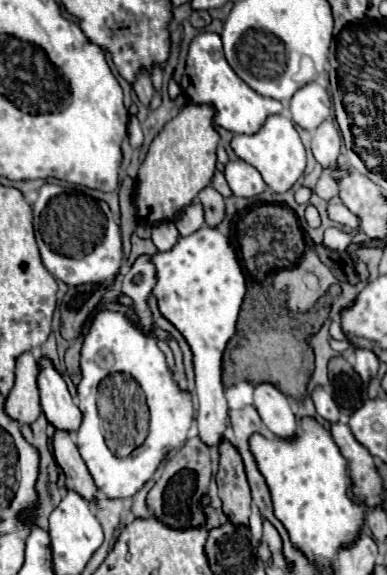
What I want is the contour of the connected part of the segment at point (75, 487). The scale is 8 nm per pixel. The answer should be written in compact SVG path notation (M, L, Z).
M56 431L56 435L54 435L54 457L66 475L68 489L82 495L88 503L96 503L96 491L98 491L96 483L94 483L86 463L82 461L78 447L76 447L70 433Z

